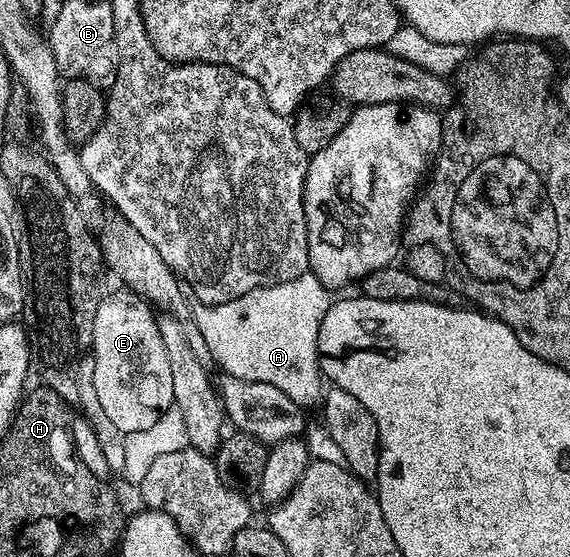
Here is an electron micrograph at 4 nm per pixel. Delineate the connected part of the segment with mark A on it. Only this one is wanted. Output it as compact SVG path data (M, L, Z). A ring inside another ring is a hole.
M308 272L285 284L273 284L257 288L253 292L245 292L245 296L237 296L237 300L229 300L225 304L196 305L193 322L199 327L201 336L205 336L212 363L216 367L219 365L224 375L261 384L273 384L273 388L281 388L281 392L285 392L285 396L289 396L289 400L293 400L298 406L318 407L325 394L325 379L319 369L317 336L319 322L325 320L325 312L333 301L331 294L332 291L323 286L315 274Z

